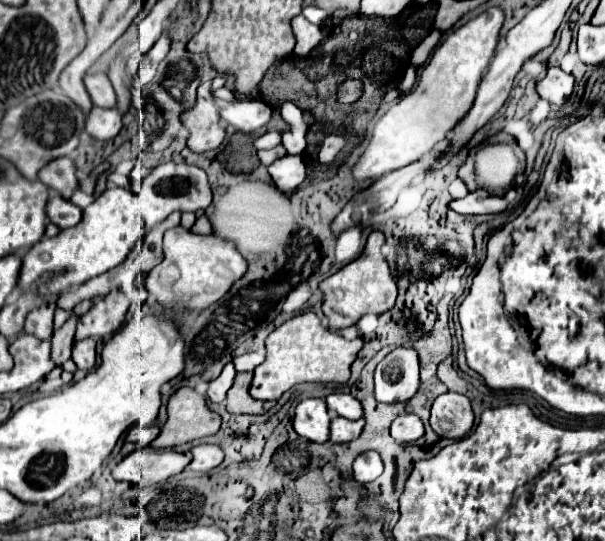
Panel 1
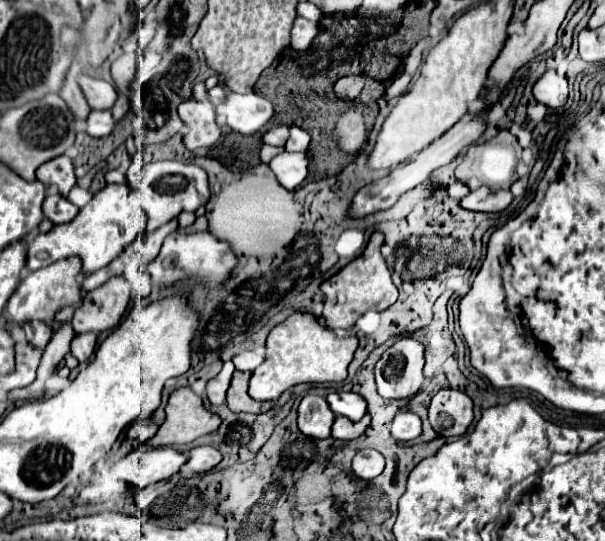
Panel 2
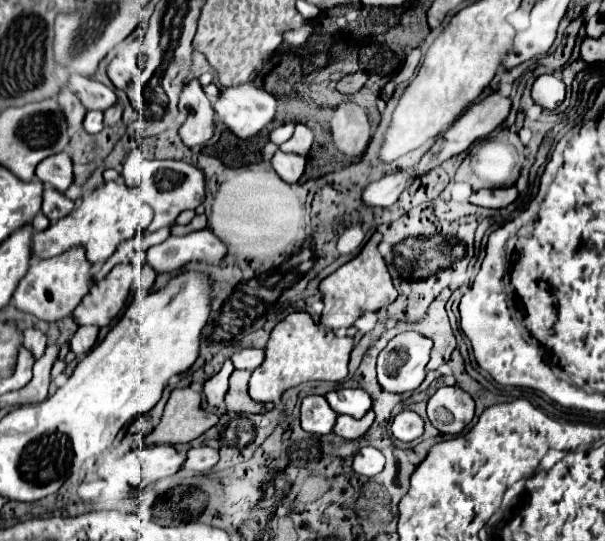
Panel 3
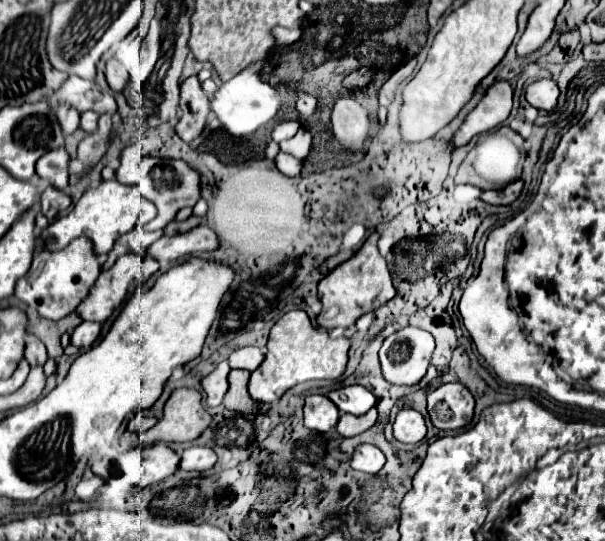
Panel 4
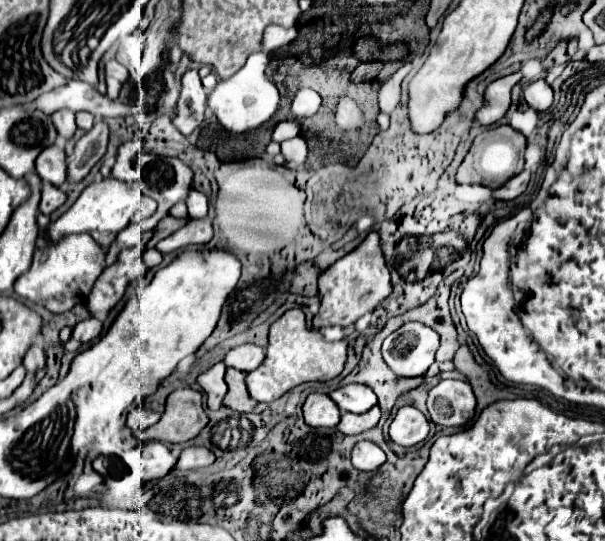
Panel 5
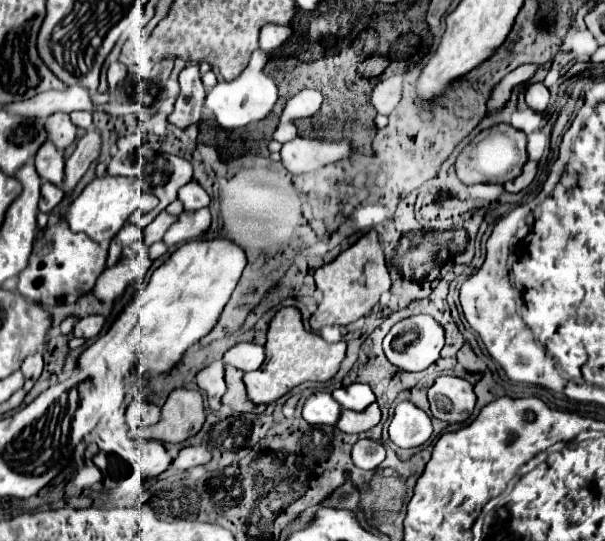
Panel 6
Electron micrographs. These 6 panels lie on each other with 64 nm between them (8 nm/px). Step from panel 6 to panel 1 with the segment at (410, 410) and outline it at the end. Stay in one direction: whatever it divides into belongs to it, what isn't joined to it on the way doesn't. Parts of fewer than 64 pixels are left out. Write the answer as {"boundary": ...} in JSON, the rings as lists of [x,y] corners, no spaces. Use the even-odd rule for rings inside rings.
{"boundary":[[[402,412],[392,422],[392,438],[398,442],[414,442],[424,434],[422,420],[412,412]]]}

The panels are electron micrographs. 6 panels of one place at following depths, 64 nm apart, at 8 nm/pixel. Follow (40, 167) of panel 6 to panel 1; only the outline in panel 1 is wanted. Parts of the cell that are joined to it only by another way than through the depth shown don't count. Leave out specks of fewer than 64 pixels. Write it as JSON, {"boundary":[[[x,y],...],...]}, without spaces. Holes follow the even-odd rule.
{"boundary":[[[56,158],[50,164],[46,164],[40,172],[38,172],[40,182],[48,184],[48,188],[54,188],[62,198],[70,198],[72,192],[78,188],[78,180],[76,180],[76,166],[70,158]]]}

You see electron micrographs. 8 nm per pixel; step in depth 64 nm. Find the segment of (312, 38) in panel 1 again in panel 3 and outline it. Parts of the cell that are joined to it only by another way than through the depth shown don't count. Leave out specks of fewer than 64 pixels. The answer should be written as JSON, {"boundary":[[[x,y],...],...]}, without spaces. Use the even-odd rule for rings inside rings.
{"boundary":[[[304,24],[304,26],[296,28],[296,30],[284,32],[284,42],[290,44],[290,46],[302,46],[308,36],[310,36],[310,24]]]}

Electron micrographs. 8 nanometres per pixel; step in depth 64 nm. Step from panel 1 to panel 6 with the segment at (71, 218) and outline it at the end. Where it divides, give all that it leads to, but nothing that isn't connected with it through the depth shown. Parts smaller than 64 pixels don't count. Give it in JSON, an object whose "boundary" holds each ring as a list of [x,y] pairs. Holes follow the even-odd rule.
{"boundary":[[[42,182],[42,196],[40,196],[40,202],[38,202],[38,210],[50,212],[62,202],[62,198],[64,198],[62,188],[58,188],[56,184],[50,184],[50,182]]]}

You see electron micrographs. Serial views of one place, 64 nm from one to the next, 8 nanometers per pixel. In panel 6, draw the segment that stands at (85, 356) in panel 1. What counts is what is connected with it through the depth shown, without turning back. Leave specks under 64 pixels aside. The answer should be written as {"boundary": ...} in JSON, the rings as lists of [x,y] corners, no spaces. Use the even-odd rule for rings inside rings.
{"boundary":[[[90,314],[90,316],[84,316],[76,322],[74,326],[74,336],[78,338],[94,338],[98,336],[98,332],[102,330],[106,318],[104,316],[98,316],[98,314]]]}

